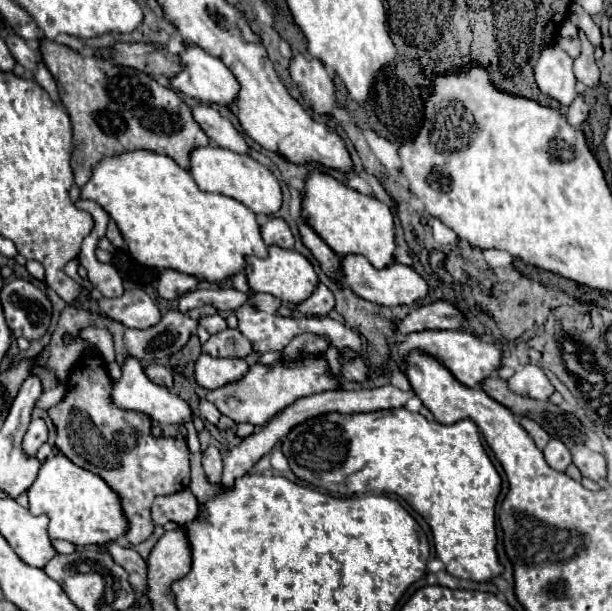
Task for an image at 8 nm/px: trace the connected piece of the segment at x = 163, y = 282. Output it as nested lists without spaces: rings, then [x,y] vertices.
[[[167,269],[167,271],[163,271],[161,277],[159,277],[157,293],[159,293],[163,299],[177,299],[177,297],[181,297],[181,295],[187,293],[187,291],[193,291],[193,289],[197,287],[197,283],[199,283],[199,279],[193,277],[193,275]]]

